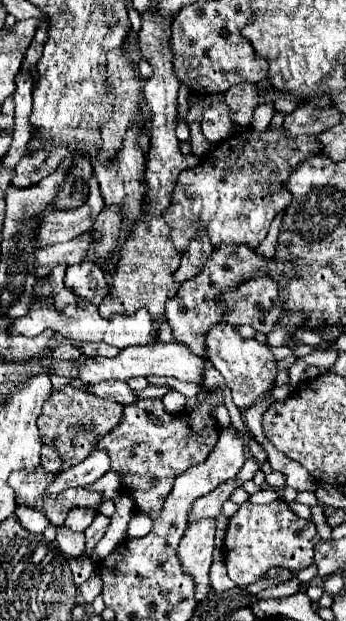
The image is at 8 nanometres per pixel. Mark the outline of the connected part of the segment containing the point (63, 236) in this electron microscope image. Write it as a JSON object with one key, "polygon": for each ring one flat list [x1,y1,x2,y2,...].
{"polygon":[[92,176,88,180,90,186,90,194,86,198,86,202,80,208,72,208,72,210,48,210,42,218,42,224,38,228,38,248,56,244,56,242,68,242,74,236,80,236,84,232,90,232,94,218,100,214,104,202,100,196,100,188,98,188,98,180]]}

